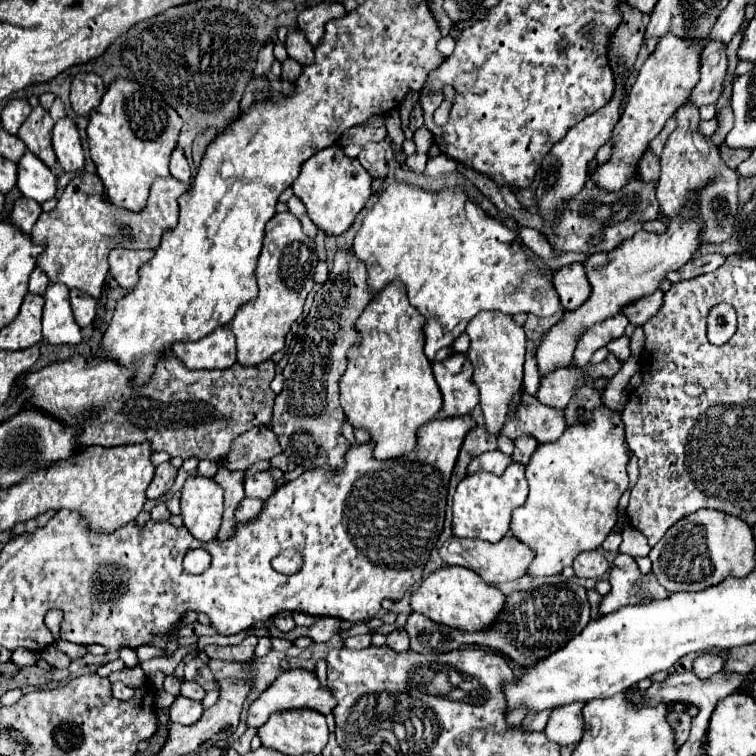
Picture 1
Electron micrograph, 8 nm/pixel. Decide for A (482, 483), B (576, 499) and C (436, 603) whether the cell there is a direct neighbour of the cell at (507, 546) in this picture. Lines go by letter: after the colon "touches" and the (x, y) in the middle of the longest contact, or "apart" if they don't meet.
A: touches (481, 538)
B: touches (527, 546)
C: touches (471, 570)

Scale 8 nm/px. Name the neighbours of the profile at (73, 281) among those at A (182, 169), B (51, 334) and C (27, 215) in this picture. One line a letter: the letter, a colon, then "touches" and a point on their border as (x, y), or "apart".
A: touches (179, 180)
B: touches (61, 283)
C: touches (35, 223)

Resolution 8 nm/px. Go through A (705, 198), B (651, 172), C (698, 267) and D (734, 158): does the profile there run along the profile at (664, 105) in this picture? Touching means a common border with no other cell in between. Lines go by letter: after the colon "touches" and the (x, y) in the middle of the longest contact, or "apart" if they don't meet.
A: touches (680, 108)
B: touches (640, 160)
C: apart
D: apart

